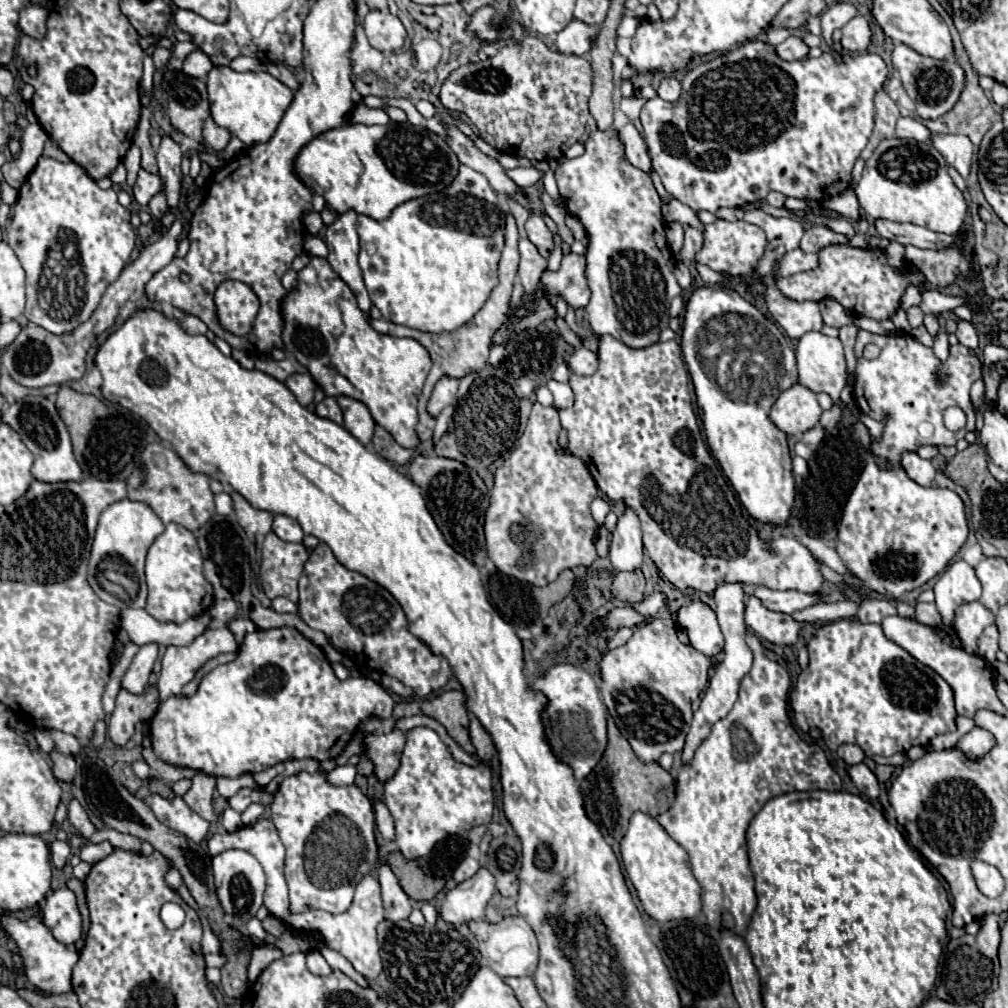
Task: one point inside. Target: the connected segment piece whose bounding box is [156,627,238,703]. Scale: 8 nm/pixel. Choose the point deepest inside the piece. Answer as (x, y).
(179, 664)

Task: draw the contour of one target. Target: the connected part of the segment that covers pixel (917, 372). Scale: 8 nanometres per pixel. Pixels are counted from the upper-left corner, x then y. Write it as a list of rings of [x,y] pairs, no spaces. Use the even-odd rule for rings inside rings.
[[[858,331],[856,345],[854,345],[858,367],[855,371],[854,399],[858,407],[866,415],[882,421],[888,415],[886,429],[882,441],[872,443],[872,453],[884,457],[892,463],[900,461],[902,451],[916,451],[920,445],[956,445],[958,439],[964,439],[968,431],[974,431],[976,415],[970,405],[970,387],[976,379],[980,379],[982,363],[978,357],[964,345],[952,345],[950,355],[944,363],[938,361],[932,347],[918,343],[914,337],[908,335],[874,335],[868,331]],[[874,343],[880,347],[880,355],[872,361],[862,359],[864,345]],[[936,371],[944,371],[948,375],[944,385],[938,385]],[[956,405],[964,409],[968,423],[960,431],[948,431],[942,423],[944,411]]]

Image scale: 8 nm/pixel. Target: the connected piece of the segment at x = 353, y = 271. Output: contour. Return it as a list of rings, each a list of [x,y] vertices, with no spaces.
[[[354,211],[338,215],[338,219],[326,229],[326,245],[330,251],[326,257],[328,263],[352,289],[358,299],[358,307],[362,311],[370,311],[372,301],[368,297],[368,291],[362,281],[362,271],[358,267],[358,233]]]

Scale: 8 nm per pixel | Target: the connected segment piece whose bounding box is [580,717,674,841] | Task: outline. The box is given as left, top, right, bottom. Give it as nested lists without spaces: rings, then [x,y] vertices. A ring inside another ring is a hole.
[[[608,717],[608,749],[594,773],[590,773],[580,783],[580,793],[584,799],[584,809],[588,817],[598,825],[606,839],[620,841],[626,833],[628,819],[634,811],[650,811],[652,817],[658,817],[662,811],[668,811],[674,801],[674,779],[658,763],[644,765],[634,755],[630,743],[620,735],[614,721]],[[654,793],[654,797],[652,797]],[[654,801],[654,809],[652,809]]]

